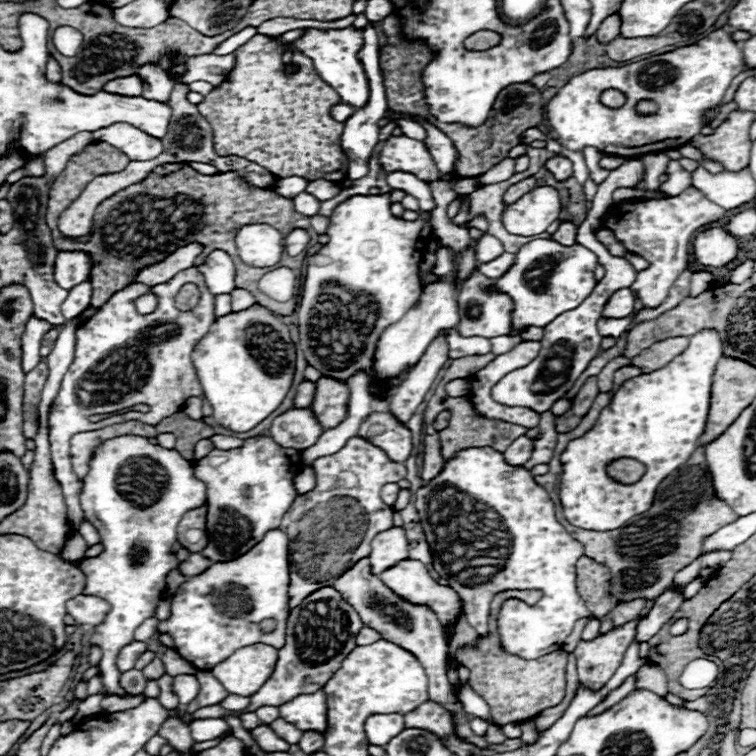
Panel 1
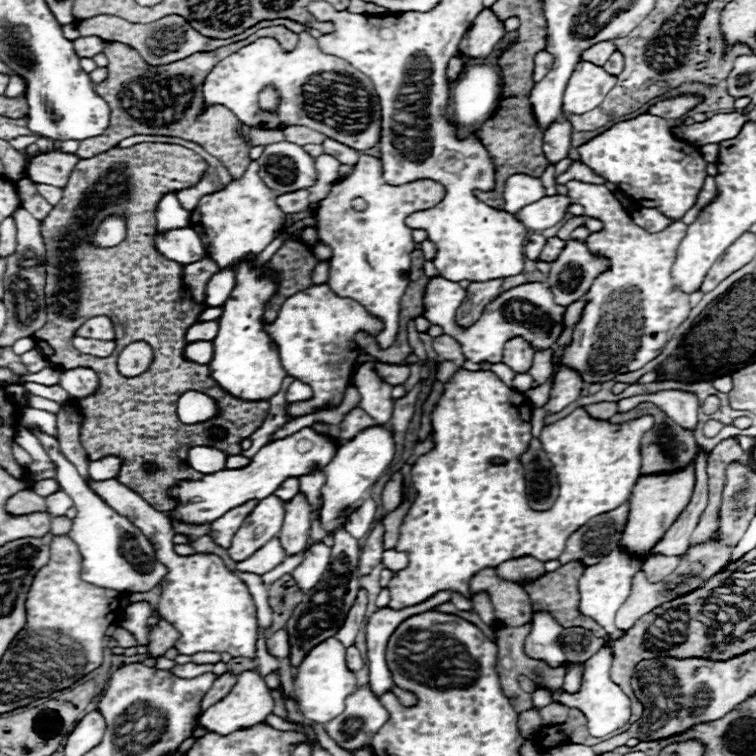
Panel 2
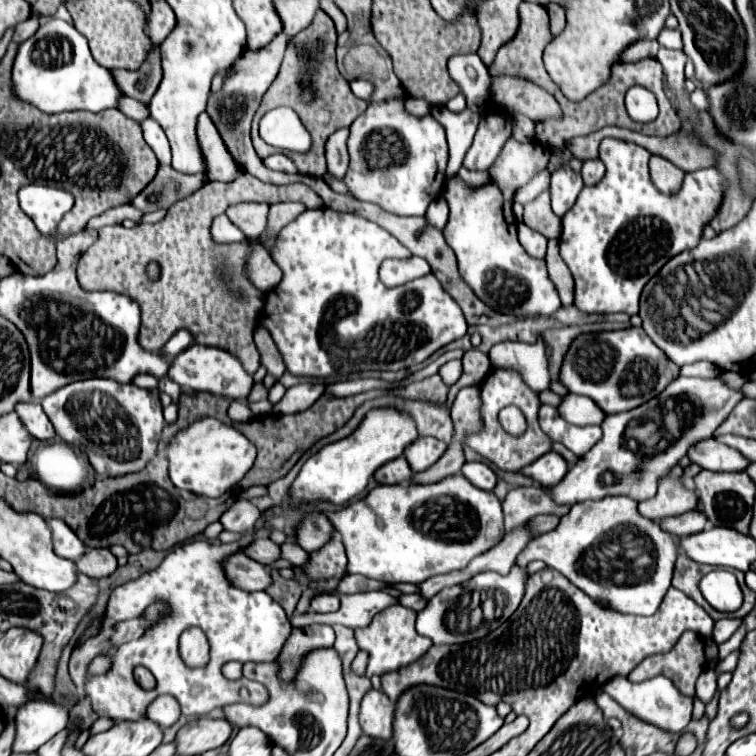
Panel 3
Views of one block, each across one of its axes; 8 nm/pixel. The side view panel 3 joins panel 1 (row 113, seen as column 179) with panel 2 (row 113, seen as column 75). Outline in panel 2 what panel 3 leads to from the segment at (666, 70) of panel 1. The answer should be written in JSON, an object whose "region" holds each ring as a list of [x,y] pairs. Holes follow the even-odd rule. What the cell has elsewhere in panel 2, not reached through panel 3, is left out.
{"region":[[[680,96],[680,98],[672,98],[672,100],[660,100],[654,106],[648,108],[650,114],[666,118],[666,120],[674,120],[678,116],[682,116],[684,112],[688,112],[694,104],[698,102],[698,98],[694,96]]]}

